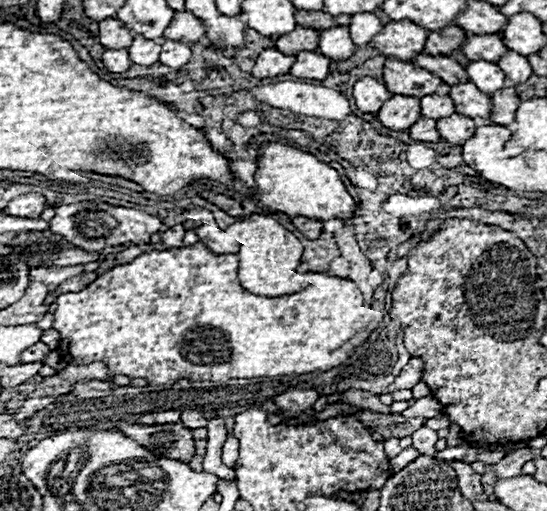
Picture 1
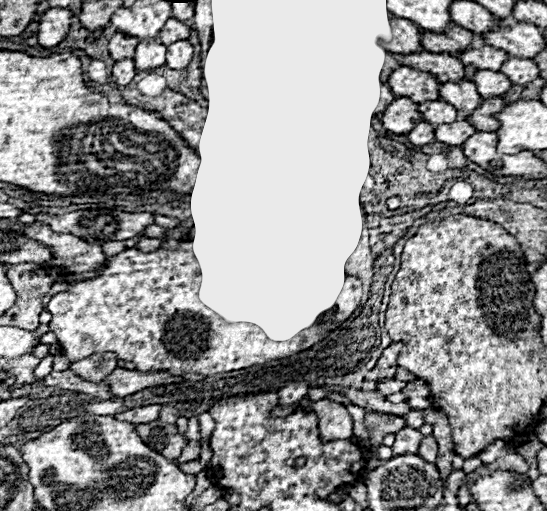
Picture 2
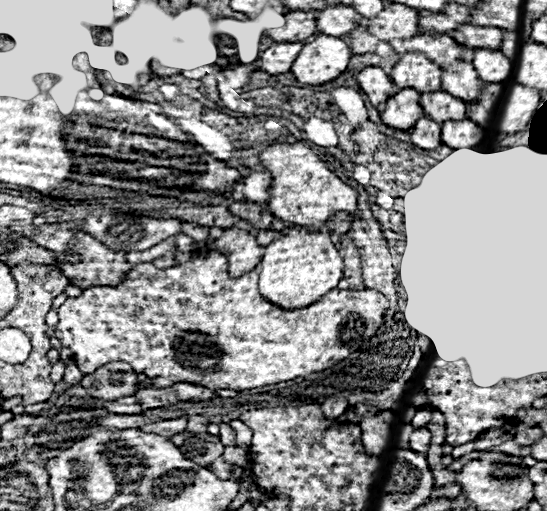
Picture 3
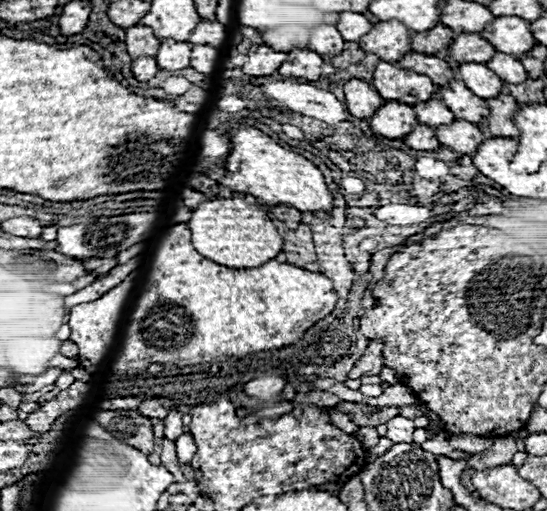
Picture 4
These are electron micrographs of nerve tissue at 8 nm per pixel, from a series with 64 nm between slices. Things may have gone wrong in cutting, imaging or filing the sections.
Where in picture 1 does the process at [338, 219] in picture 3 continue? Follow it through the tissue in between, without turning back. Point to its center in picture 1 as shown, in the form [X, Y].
[312, 229]

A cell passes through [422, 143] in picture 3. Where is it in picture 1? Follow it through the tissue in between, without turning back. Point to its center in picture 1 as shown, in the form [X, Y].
[424, 131]

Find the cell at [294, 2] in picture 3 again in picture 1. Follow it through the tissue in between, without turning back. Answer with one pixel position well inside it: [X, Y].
[318, 20]

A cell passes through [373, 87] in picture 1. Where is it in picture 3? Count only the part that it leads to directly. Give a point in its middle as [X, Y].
[374, 81]

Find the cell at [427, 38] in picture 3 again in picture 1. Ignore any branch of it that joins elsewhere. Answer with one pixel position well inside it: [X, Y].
[444, 68]

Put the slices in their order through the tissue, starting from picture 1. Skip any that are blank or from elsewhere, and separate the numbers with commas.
1, 4, 2, 3

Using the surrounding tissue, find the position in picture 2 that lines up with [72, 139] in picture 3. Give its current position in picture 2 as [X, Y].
[52, 141]

